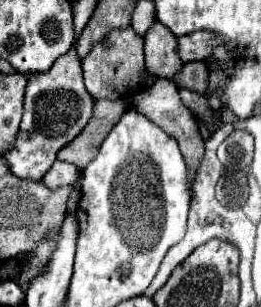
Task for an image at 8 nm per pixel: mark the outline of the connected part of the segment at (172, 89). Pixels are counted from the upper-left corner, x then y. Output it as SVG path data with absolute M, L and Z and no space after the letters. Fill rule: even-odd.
M158 78L156 84L150 88L150 90L140 90L134 94L132 98L132 106L146 114L150 120L154 120L160 128L164 128L170 136L176 138L176 142L180 144L180 150L182 150L182 156L188 164L188 176L192 178L200 166L200 160L204 156L204 140L202 140L202 134L200 134L200 126L194 118L194 114L184 106L180 94L178 94L178 86L172 82L172 80L166 80L166 78Z

